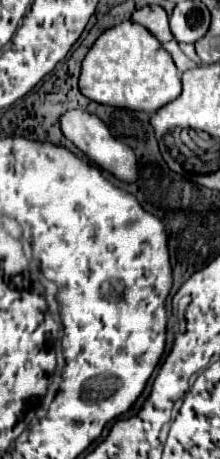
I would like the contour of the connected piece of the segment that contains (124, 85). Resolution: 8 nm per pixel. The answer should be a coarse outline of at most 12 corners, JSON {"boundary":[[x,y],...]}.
{"boundary":[[132,21],[82,61],[80,93],[154,113],[174,101],[170,53]]}

